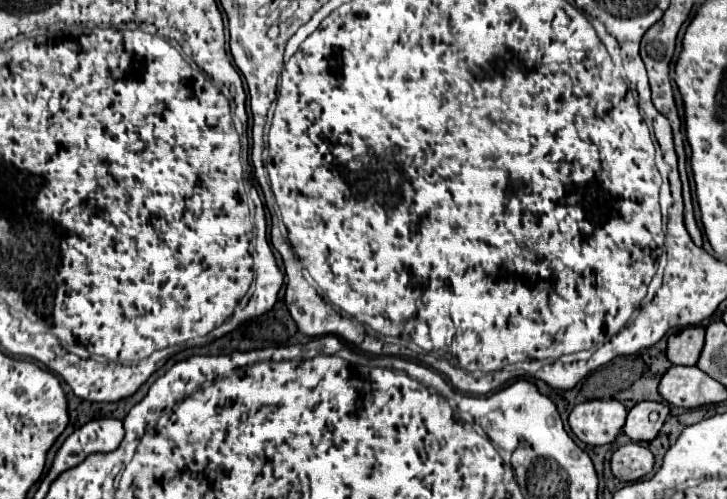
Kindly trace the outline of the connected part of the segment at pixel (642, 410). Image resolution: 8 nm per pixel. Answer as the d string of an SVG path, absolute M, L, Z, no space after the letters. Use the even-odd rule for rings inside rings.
M642 401L628 411L624 433L634 441L652 441L658 437L662 425L670 417L670 407L666 403Z

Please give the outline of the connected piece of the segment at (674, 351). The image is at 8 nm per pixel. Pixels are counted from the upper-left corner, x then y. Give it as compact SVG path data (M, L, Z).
M684 327L682 331L668 337L668 359L674 365L696 365L698 355L702 351L706 329L696 327Z

